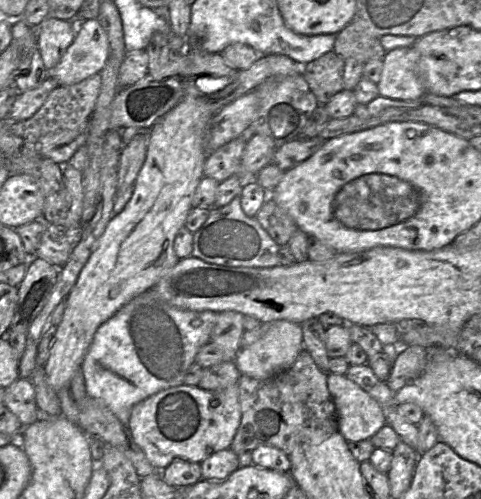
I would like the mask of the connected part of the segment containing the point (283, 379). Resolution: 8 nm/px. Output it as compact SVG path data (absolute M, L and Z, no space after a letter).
M305 348L300 352L291 367L270 379L259 380L241 375L239 380L241 421L230 449L234 453L240 454L246 451L251 452L259 445L268 445L290 455L296 447L302 444L317 445L329 438L338 431L338 416L327 387L327 377L328 373L318 368Z

